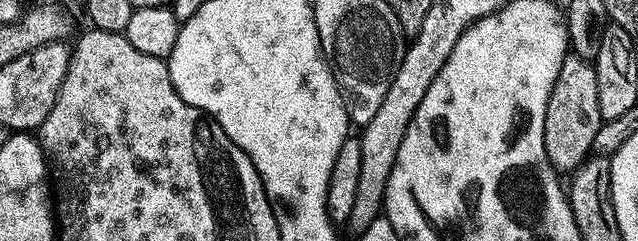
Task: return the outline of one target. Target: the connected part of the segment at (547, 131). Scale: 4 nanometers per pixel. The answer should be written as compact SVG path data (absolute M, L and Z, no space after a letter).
M566 55L563 66L559 66L559 78L555 78L555 86L551 86L543 122L543 142L554 172L572 174L585 163L602 123L596 67L578 56Z

